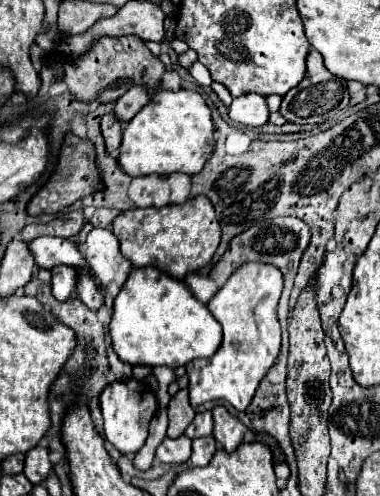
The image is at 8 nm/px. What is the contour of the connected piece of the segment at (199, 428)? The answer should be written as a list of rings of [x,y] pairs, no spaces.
[[[202,411],[194,417],[194,421],[190,423],[190,427],[186,429],[186,435],[190,439],[196,439],[196,437],[208,437],[212,435],[212,429],[214,429],[214,419],[212,419],[212,411]]]

